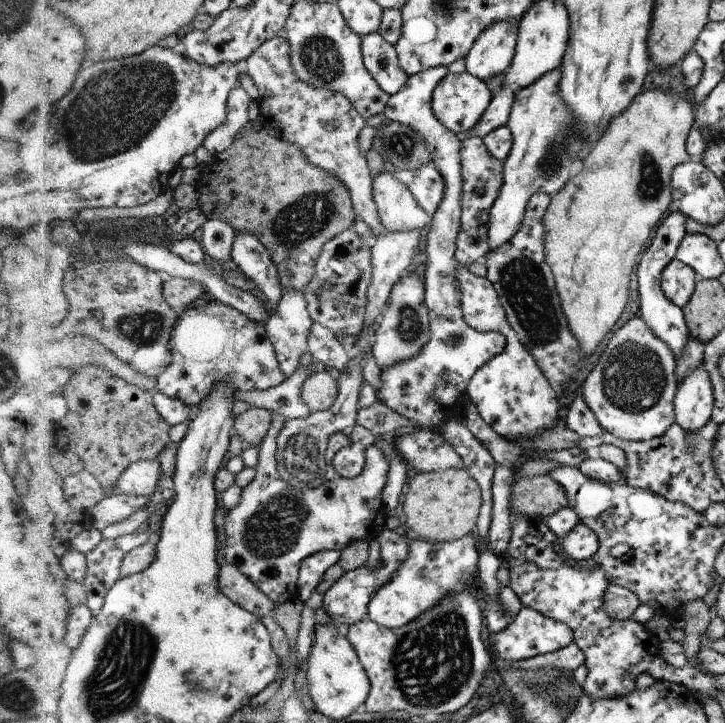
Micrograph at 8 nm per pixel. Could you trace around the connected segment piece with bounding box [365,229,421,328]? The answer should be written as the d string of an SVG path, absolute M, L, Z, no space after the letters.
M406 230L406 232L386 231L374 240L373 255L373 278L369 286L369 304L365 312L365 328L375 326L380 321L385 308L389 305L392 287L400 280L401 275L415 266L414 260L418 253L421 230Z

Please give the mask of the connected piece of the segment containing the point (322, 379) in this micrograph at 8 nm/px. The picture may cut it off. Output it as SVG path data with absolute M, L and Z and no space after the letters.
M319 367L302 382L299 397L310 412L315 414L332 408L336 392L338 392L336 380L328 372L324 372L324 367Z

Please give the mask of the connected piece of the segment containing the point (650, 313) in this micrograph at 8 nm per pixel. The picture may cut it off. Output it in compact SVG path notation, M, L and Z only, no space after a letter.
M676 211L670 212L670 216L655 230L654 238L650 241L650 246L646 247L646 252L642 257L641 264L638 265L638 294L640 296L639 316L644 319L650 327L653 328L654 334L674 350L677 360L689 344L689 326L685 321L684 310L674 302L670 302L669 297L661 288L661 276L670 261L677 256L677 250L686 236L686 216Z

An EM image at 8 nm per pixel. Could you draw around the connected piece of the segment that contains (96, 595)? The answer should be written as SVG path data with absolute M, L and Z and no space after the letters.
M143 528L117 539L103 540L87 554L89 569L84 584L88 592L87 605L92 608L94 614L104 608L108 593L123 578L122 560L126 558L127 553L157 539L156 534Z

